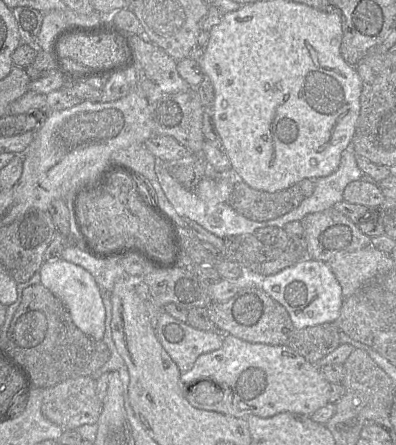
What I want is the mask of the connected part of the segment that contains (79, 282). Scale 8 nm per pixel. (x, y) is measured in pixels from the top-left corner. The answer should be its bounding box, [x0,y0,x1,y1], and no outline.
[40,259,105,340]

